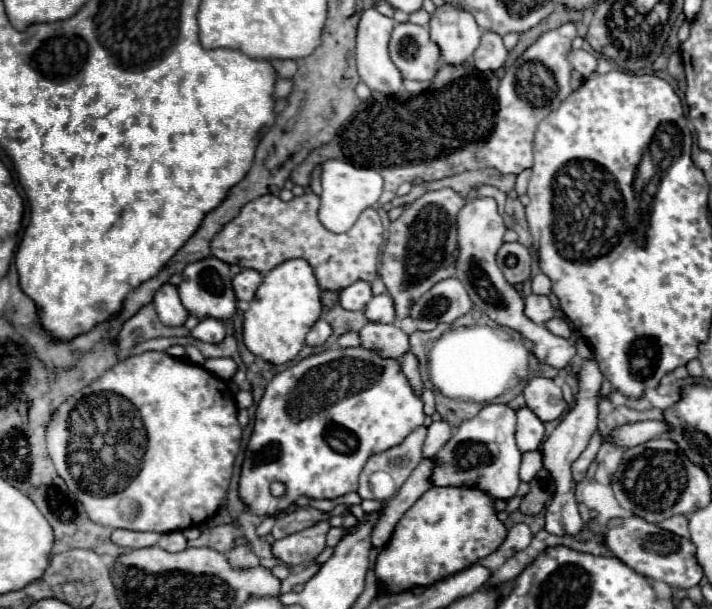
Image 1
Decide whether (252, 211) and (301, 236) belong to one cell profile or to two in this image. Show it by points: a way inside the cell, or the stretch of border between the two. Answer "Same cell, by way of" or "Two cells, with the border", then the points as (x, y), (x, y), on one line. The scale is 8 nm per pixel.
Same cell, by way of (275, 228), (298, 240)

